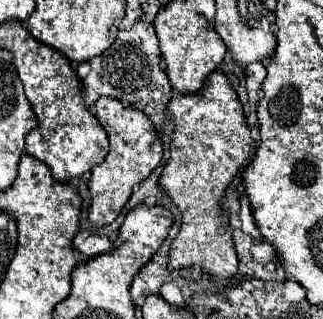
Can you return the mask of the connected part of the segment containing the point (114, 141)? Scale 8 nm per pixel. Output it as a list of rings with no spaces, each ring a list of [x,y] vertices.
[[[101,97],[95,103],[95,117],[103,125],[103,129],[109,135],[111,149],[103,163],[95,165],[91,169],[91,229],[101,229],[103,225],[109,225],[117,219],[123,205],[129,201],[133,187],[149,177],[149,173],[161,163],[163,155],[163,141],[155,129],[155,123],[139,109],[125,107],[121,101],[113,97]]]

